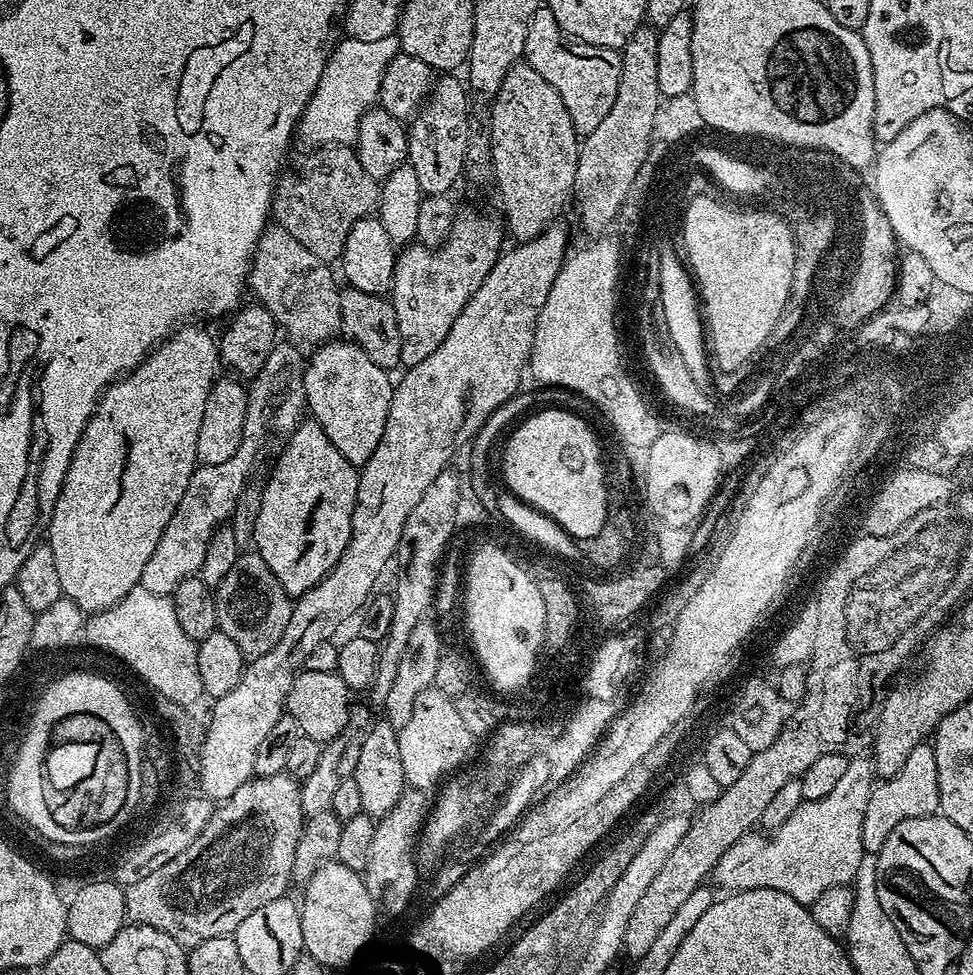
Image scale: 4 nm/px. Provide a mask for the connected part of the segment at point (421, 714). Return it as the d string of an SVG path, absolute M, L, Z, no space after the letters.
M440 686L422 690L418 698L414 698L410 722L406 722L406 726L402 726L398 731L398 754L402 754L405 781L412 788L435 789L441 781L463 765L460 763L467 758L468 751L474 745L472 735L466 730L461 716L455 710L453 697L447 696Z

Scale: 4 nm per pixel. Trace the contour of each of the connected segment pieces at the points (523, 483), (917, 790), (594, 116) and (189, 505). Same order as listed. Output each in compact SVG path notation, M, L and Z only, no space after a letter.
M542 410L532 413L529 420L521 419L511 429L512 437L504 444L504 480L508 483L507 491L548 516L565 531L578 533L578 538L588 536L588 532L599 530L600 520L604 520L604 488L600 488L600 463L596 460L596 444L588 428L584 427L581 416Z
M921 742L906 754L906 762L894 775L881 779L870 794L870 802L866 802L866 818L862 818L862 846L865 852L882 850L886 838L890 838L890 830L898 826L898 822L906 822L906 818L922 818L935 816L940 810L938 794L938 762L934 758L931 743Z
M543 6L534 11L526 30L526 42L523 59L554 90L558 90L558 98L566 106L572 119L574 130L581 136L588 136L606 118L610 106L614 106L614 98L618 95L618 81L622 74L622 58L614 48L603 48L587 44L566 35L554 22L554 14Z
M277 342L272 345L270 358L266 366L247 385L248 390L248 410L246 412L246 426L244 427L244 437L234 454L234 458L226 458L218 466L205 464L197 467L196 473L190 478L186 486L186 494L182 494L182 502L178 502L178 510L174 510L174 516L162 530L162 538L158 538L158 546L154 546L154 554L150 554L150 562L146 562L146 570L142 570L142 578L139 587L150 590L150 594L171 597L172 593L178 590L178 586L186 578L197 575L200 567L206 562L206 552L210 546L210 538L216 533L216 529L227 525L232 516L232 511L236 508L236 503L240 500L240 495L244 492L244 487L248 484L248 475L256 468L256 459L260 456L260 451L264 448L264 443L268 440L268 431L273 428L276 432L290 434L296 429L296 425L306 416L306 405L304 403L304 365L306 363L305 353L300 353L295 343Z

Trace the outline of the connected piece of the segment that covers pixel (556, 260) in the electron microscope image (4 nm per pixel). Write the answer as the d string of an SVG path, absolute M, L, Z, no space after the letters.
M551 226L534 240L517 243L503 253L500 259L486 274L486 282L478 286L478 290L466 302L462 314L454 318L454 326L450 326L450 334L430 354L430 358L418 362L418 366L407 369L401 380L395 381L390 402L390 414L386 418L386 430L382 434L382 442L378 442L378 450L359 469L358 498L354 506L352 533L338 562L310 590L295 597L290 614L290 626L278 638L278 642L261 656L251 657L247 664L252 668L292 668L301 671L307 662L307 656L319 643L333 639L336 631L363 609L377 587L376 579L384 572L384 567L393 563L396 547L402 538L402 526L406 518L410 518L410 510L418 506L422 494L430 487L430 482L438 478L449 467L452 455L460 447L473 439L487 419L500 406L521 391L520 379L524 376L524 368L529 367L534 346L536 323L542 314L542 306L546 306L546 298L550 298L554 278L558 278L560 268L569 255L568 232L564 228Z

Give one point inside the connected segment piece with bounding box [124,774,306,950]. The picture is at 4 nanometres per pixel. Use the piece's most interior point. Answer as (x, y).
(244, 858)

